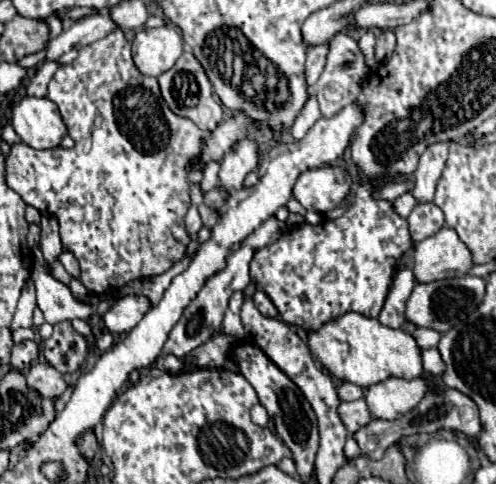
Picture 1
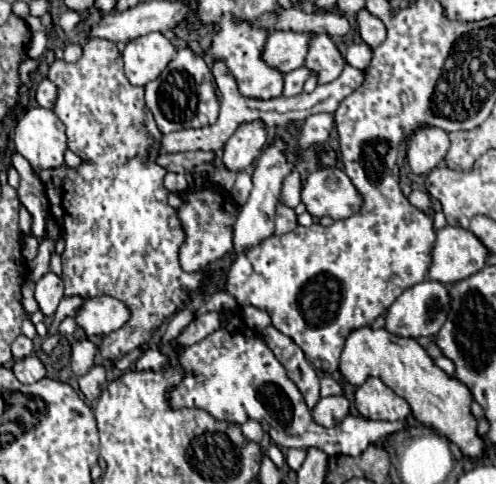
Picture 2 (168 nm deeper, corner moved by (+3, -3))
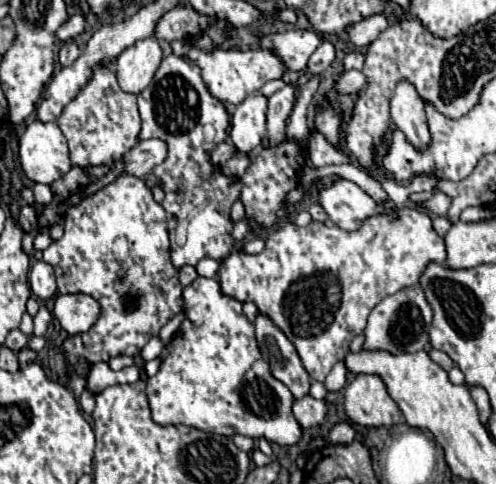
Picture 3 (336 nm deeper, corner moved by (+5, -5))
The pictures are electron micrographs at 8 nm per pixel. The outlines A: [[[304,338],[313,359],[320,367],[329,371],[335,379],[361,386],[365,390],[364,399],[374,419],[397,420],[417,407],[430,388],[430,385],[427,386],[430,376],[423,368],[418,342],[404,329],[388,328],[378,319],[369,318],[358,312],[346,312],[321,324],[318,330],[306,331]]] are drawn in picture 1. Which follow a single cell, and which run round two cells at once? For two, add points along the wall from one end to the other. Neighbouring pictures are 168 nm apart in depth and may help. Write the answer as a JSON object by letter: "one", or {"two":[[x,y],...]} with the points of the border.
{"A":{"two":[[428,380],[421,376],[409,379],[391,376],[373,383],[365,390]]}}

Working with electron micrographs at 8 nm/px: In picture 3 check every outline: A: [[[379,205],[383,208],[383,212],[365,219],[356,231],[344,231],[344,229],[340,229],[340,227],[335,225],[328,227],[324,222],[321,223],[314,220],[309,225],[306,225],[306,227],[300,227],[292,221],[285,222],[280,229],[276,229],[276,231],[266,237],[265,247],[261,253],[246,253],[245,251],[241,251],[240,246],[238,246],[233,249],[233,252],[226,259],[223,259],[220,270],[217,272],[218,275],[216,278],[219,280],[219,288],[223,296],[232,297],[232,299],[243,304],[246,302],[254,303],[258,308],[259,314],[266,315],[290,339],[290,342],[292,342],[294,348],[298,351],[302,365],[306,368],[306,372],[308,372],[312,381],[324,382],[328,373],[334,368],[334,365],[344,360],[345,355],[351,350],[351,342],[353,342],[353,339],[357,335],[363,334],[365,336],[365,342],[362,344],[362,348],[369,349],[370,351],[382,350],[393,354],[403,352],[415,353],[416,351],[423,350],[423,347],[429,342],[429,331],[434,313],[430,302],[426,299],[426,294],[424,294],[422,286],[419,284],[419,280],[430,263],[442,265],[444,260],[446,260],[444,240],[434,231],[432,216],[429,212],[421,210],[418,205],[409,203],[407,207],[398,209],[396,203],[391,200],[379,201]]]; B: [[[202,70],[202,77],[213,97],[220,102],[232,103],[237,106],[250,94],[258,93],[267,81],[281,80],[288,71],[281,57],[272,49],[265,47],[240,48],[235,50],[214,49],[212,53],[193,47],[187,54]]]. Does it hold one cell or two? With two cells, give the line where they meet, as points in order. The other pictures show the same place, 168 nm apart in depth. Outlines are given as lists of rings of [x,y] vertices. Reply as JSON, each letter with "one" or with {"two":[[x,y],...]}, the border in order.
{"A":{"two":[[418,284],[405,286],[387,295],[367,316],[363,333]]},"B":"one"}

